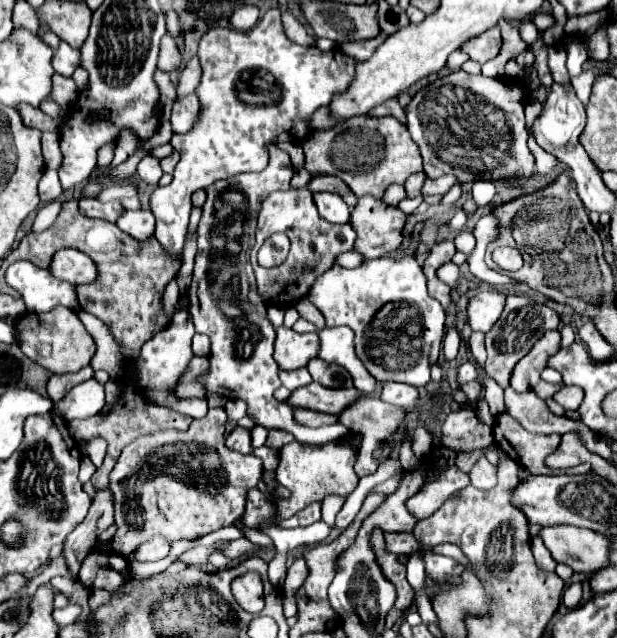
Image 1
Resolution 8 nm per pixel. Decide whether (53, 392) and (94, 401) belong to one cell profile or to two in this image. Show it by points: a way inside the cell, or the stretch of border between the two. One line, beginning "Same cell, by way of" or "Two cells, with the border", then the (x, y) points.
Two cells, with the border (53, 402), (61, 400), (72, 388), (74, 388), (74, 386), (77, 386), (78, 384), (88, 381), (94, 377)

